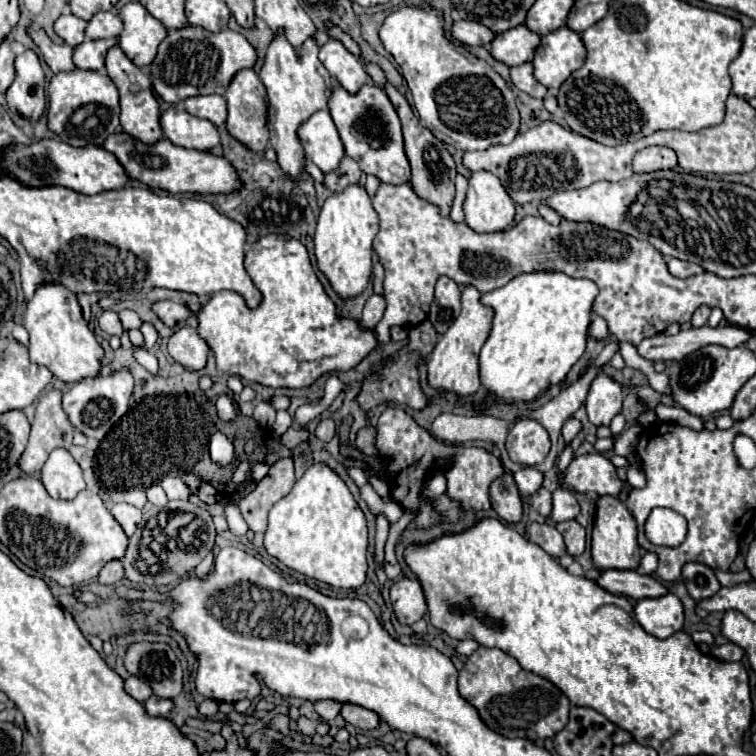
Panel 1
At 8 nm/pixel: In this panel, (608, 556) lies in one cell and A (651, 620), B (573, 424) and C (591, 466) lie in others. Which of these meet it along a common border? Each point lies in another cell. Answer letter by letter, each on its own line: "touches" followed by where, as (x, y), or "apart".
A: apart
B: apart
C: touches (606, 494)

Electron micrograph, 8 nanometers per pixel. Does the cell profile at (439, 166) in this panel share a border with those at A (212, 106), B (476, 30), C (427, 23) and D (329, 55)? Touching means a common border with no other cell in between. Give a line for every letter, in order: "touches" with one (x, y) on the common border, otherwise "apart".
A: apart
B: apart
C: touches (425, 125)
D: touches (366, 72)

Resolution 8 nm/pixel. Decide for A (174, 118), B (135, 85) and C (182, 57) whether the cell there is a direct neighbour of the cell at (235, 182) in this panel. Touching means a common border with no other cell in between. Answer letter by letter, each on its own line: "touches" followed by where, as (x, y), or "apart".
A: touches (184, 147)
B: touches (140, 140)
C: apart

